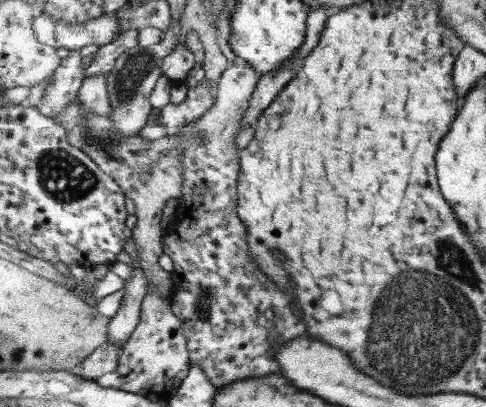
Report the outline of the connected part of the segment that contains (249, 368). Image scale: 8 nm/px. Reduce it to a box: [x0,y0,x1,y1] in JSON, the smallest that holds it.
[164,57,308,387]

